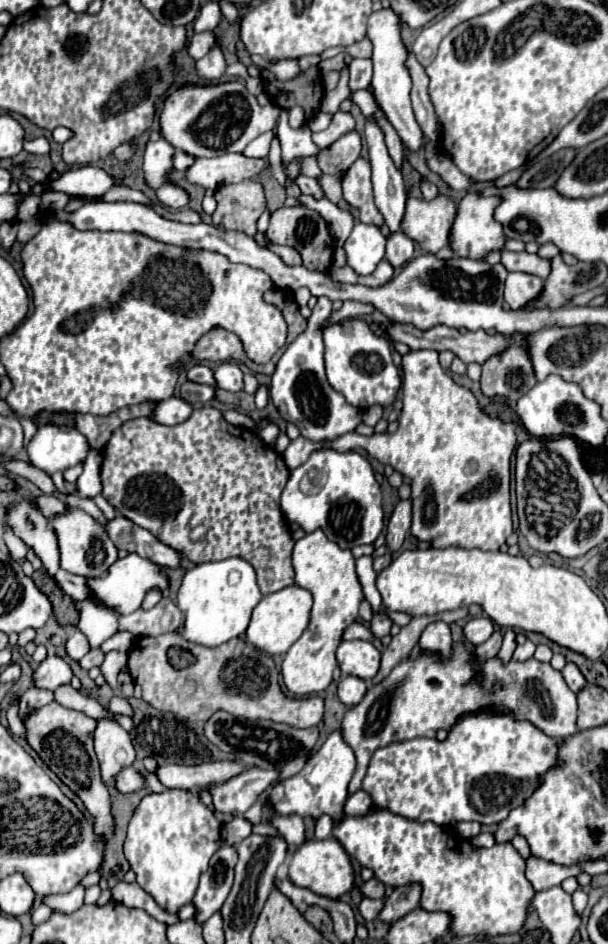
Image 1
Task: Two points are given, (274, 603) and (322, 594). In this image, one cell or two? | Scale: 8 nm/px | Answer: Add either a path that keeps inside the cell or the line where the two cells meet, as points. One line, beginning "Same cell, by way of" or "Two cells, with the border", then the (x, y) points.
Two cells, with the border (282, 658), (299, 639), (299, 636), (303, 634), (305, 628), (307, 628), (311, 608), (313, 607), (311, 593), (304, 588), (299, 588), (294, 583)

